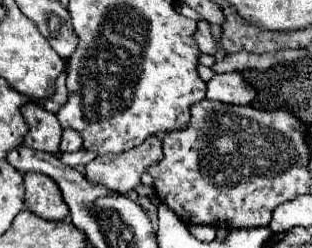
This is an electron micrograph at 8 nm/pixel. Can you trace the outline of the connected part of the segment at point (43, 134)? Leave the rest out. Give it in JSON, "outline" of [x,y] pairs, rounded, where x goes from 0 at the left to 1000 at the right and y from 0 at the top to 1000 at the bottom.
{"outline":[[[119,411],[80,419],[67,435],[67,460],[93,508],[93,532],[80,540],[74,581],[93,597],[112,597],[112,605],[176,621],[189,605],[189,565],[196,565],[196,532],[202,532],[176,460],[151,452]]]}

